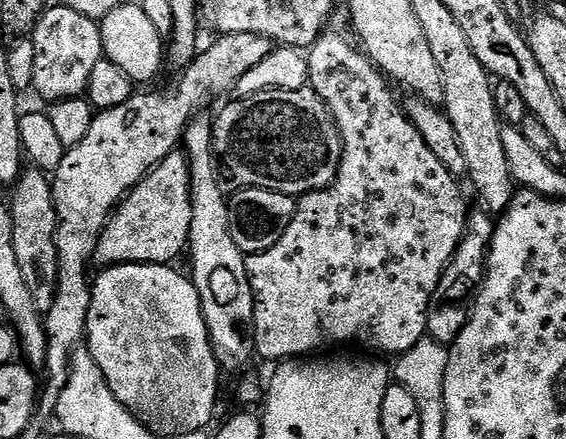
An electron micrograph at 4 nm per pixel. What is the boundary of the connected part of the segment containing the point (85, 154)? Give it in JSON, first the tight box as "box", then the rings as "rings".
{"box":[42,33,274,399],"rings":[[[230,33],[229,35],[220,35],[217,40],[217,43],[210,44],[205,51],[203,48],[189,67],[183,68],[181,75],[184,76],[182,76],[181,79],[169,89],[169,91],[156,91],[153,95],[140,95],[140,93],[134,93],[130,97],[130,101],[118,105],[118,109],[106,109],[105,111],[99,112],[99,114],[93,118],[92,124],[90,125],[90,133],[86,133],[86,137],[82,137],[82,141],[78,141],[78,145],[74,145],[65,150],[64,156],[62,157],[62,165],[58,165],[58,169],[51,176],[54,205],[56,206],[56,212],[58,213],[58,225],[56,226],[56,256],[58,257],[58,265],[60,266],[60,277],[56,285],[56,296],[52,302],[52,308],[43,316],[46,337],[48,338],[48,349],[46,351],[47,361],[45,361],[43,368],[45,373],[48,373],[48,379],[43,380],[42,387],[47,389],[48,395],[52,395],[52,399],[61,399],[60,394],[62,393],[62,389],[66,387],[66,381],[70,377],[72,355],[75,351],[81,350],[82,344],[86,339],[88,314],[90,313],[90,301],[92,300],[92,283],[90,282],[90,279],[87,279],[87,277],[84,276],[84,274],[88,271],[88,259],[90,263],[90,256],[93,254],[95,245],[97,241],[100,240],[100,234],[104,232],[104,226],[108,224],[112,212],[119,207],[129,191],[134,190],[134,188],[136,188],[138,184],[141,183],[171,151],[175,151],[181,146],[184,131],[188,128],[188,124],[191,123],[197,115],[201,114],[203,107],[200,106],[202,106],[207,99],[216,99],[219,95],[226,94],[227,91],[229,91],[229,93],[235,92],[238,81],[242,81],[242,77],[246,77],[246,73],[250,73],[250,69],[254,69],[254,65],[259,65],[261,61],[266,61],[266,57],[270,57],[270,53],[274,49],[272,40],[262,37],[258,33]]]}

